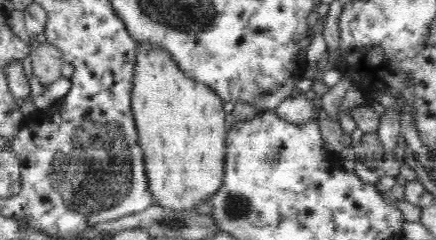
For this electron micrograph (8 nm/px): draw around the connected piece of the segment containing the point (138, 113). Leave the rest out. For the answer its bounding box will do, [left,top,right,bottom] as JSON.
[131,39,227,210]

